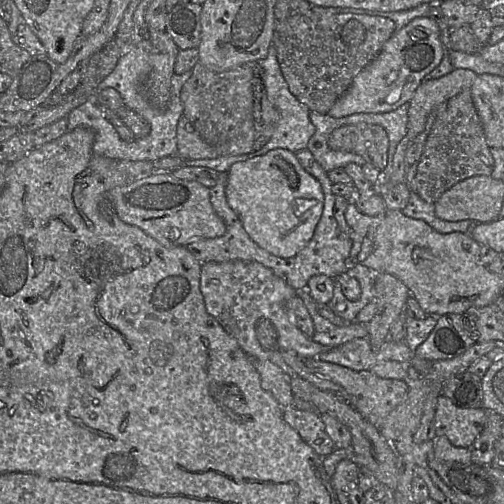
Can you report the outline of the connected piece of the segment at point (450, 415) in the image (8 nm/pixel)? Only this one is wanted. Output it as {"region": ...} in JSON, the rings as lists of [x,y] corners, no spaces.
{"region":[[[440,395],[434,418],[436,436],[445,436],[452,445],[471,448],[482,432],[487,420],[483,407],[461,408],[444,395]]]}

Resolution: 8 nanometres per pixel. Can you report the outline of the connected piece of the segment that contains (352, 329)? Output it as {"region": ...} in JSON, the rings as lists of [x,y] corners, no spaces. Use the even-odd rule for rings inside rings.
{"region":[[[307,290],[297,291],[297,294],[302,299],[314,323],[312,341],[332,349],[354,339],[368,338],[367,324],[354,321],[343,327],[336,326],[319,314],[319,305],[310,297]]]}

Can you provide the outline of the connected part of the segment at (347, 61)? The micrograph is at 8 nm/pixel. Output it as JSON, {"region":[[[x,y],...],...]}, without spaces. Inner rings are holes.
{"region":[[[296,12],[286,20],[276,22],[272,46],[276,49],[277,59],[290,92],[310,111],[327,114],[333,104],[350,87],[359,72],[379,54],[395,31],[395,23],[382,16]]]}

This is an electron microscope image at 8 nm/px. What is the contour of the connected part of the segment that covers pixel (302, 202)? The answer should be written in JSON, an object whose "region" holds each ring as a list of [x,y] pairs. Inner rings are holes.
{"region":[[[286,149],[234,163],[227,172],[225,194],[252,241],[281,258],[294,257],[306,247],[324,208],[320,183],[304,170],[296,154]]]}

